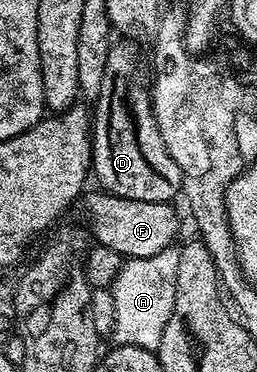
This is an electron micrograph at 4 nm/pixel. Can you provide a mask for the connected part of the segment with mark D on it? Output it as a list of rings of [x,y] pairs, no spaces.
[[[114,43],[107,54],[102,89],[91,114],[91,168],[95,176],[97,172],[98,178],[101,179],[100,187],[104,191],[113,192],[123,198],[164,204],[172,201],[172,196],[177,196],[182,191],[180,168],[167,152],[153,116],[150,89],[137,73],[137,48],[133,44]]]

